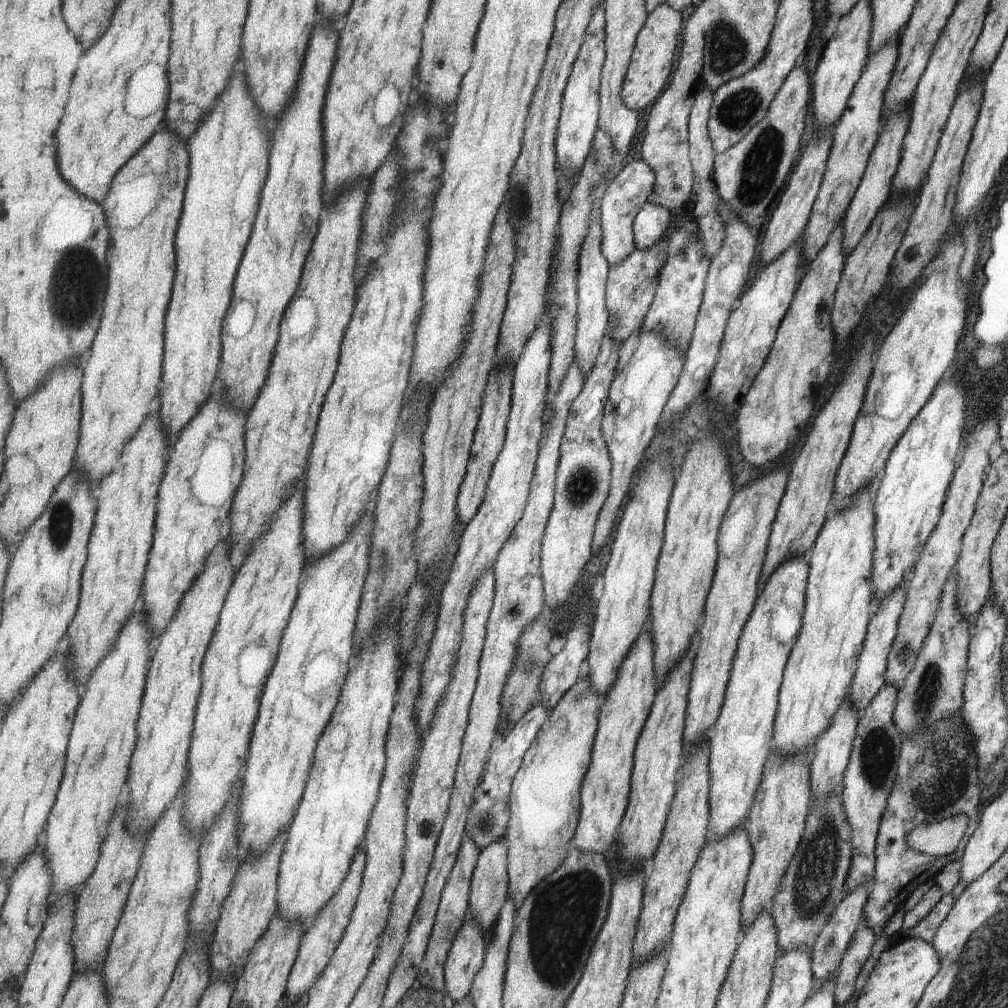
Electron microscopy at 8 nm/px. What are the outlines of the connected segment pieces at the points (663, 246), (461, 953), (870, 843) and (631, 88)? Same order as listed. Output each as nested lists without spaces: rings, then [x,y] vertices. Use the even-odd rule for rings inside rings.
[[[669,230],[662,242],[654,249],[648,251],[635,249],[623,262],[610,266],[606,299],[610,312],[612,338],[616,341],[626,341],[635,330],[641,329],[644,325],[645,316],[656,297],[661,268],[669,259],[668,236],[670,234]]]
[[[467,919],[453,941],[445,965],[449,994],[456,1002],[467,999],[472,993],[488,950],[488,943],[480,926]]]
[[[883,686],[872,698],[869,706],[857,712],[859,718],[852,740],[852,749],[841,782],[841,806],[850,830],[850,863],[844,896],[857,887],[863,887],[874,872],[874,846],[887,797],[892,789],[900,749],[900,732],[893,726],[892,714],[897,688]]]
[[[669,5],[658,6],[653,12],[648,13],[648,20],[639,33],[635,50],[632,54],[628,73],[625,77],[622,97],[624,103],[634,111],[643,110],[667,88],[667,80],[674,73],[675,56],[679,56],[679,38],[683,35],[683,16]]]

